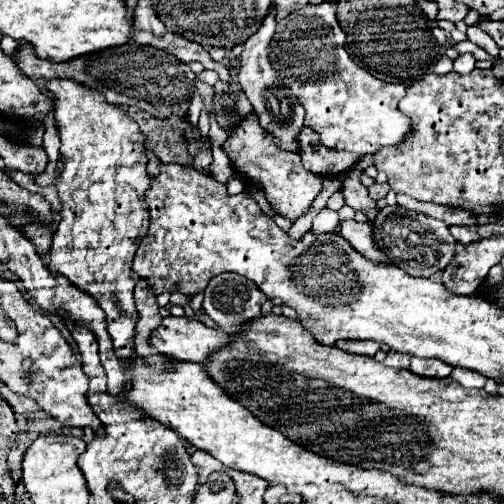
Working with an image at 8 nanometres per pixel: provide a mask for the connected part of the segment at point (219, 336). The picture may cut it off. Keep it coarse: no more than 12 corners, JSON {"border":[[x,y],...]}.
{"border":[[166,317],[150,337],[158,353],[206,363],[226,347],[220,327]]}

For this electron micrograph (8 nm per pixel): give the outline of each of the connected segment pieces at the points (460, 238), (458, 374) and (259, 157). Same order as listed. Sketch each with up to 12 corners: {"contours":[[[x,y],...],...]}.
{"contours":[[[453,225],[449,231],[464,245],[480,239],[477,226]],[[454,369],[462,387],[484,387],[486,379],[468,369]],[[256,115],[222,149],[294,223],[322,191],[296,153],[280,149]]]}

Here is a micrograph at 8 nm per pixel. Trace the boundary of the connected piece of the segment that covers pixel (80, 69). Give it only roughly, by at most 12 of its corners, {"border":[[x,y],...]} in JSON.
{"border":[[20,43],[16,65],[48,95],[74,79],[108,103],[186,117],[194,71],[148,45],[66,63]]}

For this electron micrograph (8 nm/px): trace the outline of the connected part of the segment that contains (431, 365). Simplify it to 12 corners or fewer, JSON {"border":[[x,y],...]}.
{"border":[[412,357],[408,369],[422,377],[448,377],[440,359]]}

